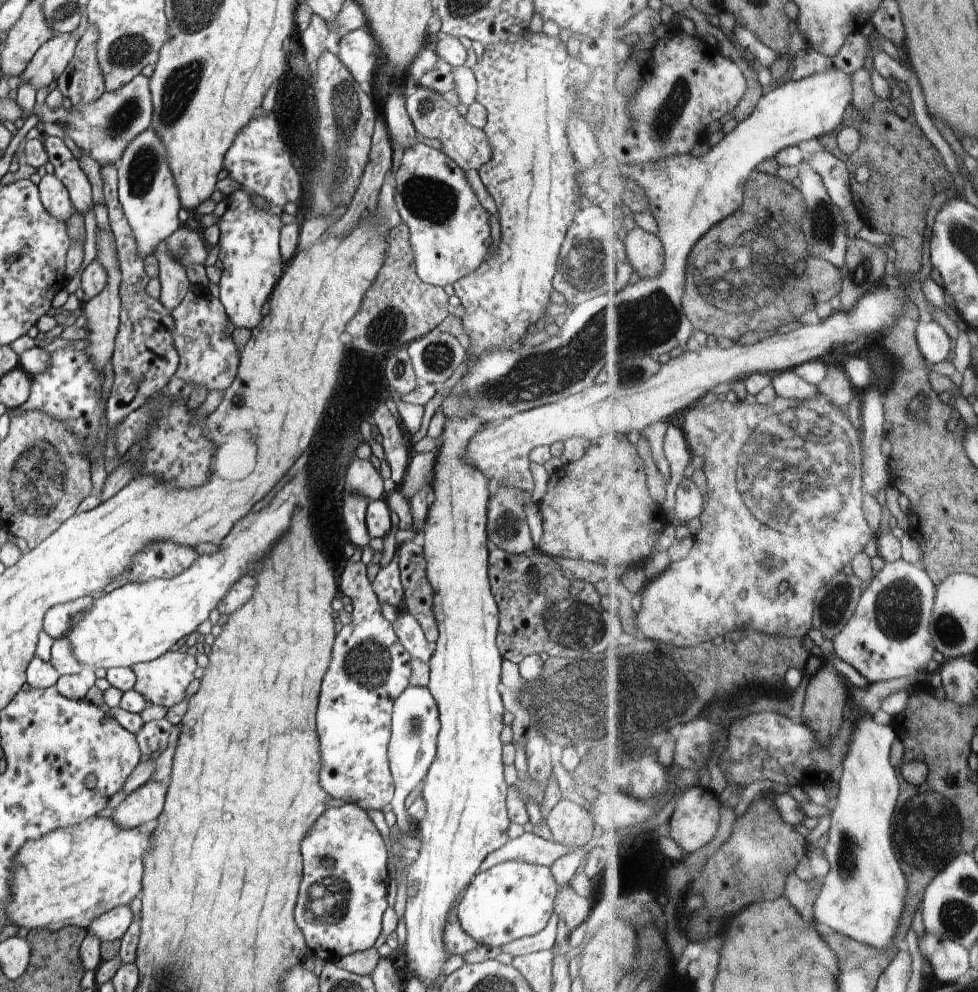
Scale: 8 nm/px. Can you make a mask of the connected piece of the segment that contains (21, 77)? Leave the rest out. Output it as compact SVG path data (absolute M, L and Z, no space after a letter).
M71 33L59 34L42 44L29 60L29 66L15 78L11 78L11 87L18 88L21 83L29 83L38 92L56 80L72 60L78 38Z

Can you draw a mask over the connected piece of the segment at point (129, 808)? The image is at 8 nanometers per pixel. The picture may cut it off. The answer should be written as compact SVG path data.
M149 780L129 794L113 810L109 819L122 830L137 828L140 824L156 820L165 803L166 786L167 783Z

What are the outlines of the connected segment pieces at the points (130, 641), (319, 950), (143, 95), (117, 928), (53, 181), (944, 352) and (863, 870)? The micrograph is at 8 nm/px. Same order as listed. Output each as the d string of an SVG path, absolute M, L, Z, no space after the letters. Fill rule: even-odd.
M304 468L292 476L292 480L286 482L260 512L250 511L244 518L238 520L232 530L218 544L218 550L214 554L200 555L200 558L182 574L178 574L174 578L161 578L150 580L150 582L127 583L98 599L94 599L94 604L80 616L80 620L74 622L74 626L66 634L76 660L82 667L90 668L95 672L99 668L104 668L104 670L120 667L131 668L134 664L150 662L162 656L180 638L194 633L204 620L208 620L210 612L226 598L228 590L248 570L255 568L256 564L272 550L272 546L288 532L294 510L298 508L298 504L305 507L305 503L308 503L310 497L307 470Z
M356 804L326 810L304 838L304 878L296 904L296 922L304 932L309 951L337 962L343 956L365 951L380 941L389 876L386 844L372 819Z
M140 73L122 88L117 88L114 92L104 91L104 94L92 104L73 106L71 110L65 110L64 107L50 110L46 103L40 106L35 104L31 114L38 118L37 126L44 137L59 136L62 140L71 138L74 144L83 153L92 156L100 167L108 164L117 165L130 140L151 126L153 102L149 84L150 77Z
M118 906L96 918L87 930L100 941L116 940L130 928L133 916L130 906Z
M47 173L41 177L37 187L39 188L40 202L46 208L46 212L66 223L75 210L64 184L56 178L56 175Z
M922 322L919 328L919 343L926 358L933 363L946 362L954 356L954 340L948 330L938 322Z
M861 715L861 719L854 723L850 739L850 752L844 762L843 776L837 784L835 801L838 808L833 808L832 826L824 841L831 868L814 908L818 912L816 918L833 931L874 944L878 948L888 948L900 930L910 886L913 884L908 880L904 864L900 862L894 846L894 812L898 810L902 796L902 778L893 761L893 751L899 740L898 732L893 724L878 724L871 715Z

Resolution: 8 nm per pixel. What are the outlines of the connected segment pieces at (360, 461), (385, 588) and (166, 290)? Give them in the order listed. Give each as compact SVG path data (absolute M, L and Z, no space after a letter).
M366 452L354 458L347 467L345 492L356 492L370 501L385 498L382 476Z
M398 552L386 568L381 568L375 576L372 586L379 603L390 604L395 608L402 602L403 588L398 564Z
M162 240L156 246L156 250L152 252L152 255L156 256L156 260L159 262L157 277L160 280L161 294L158 302L166 310L172 311L180 306L180 303L188 294L191 284L188 281L188 277L186 277L185 268L178 260L174 260L172 254L168 252L166 240Z

